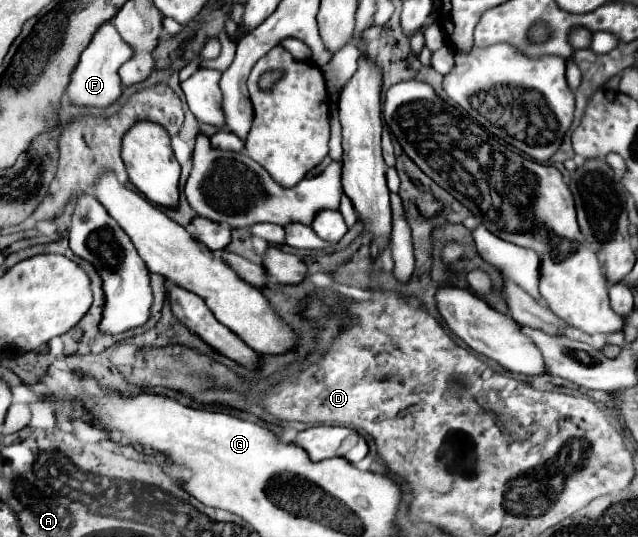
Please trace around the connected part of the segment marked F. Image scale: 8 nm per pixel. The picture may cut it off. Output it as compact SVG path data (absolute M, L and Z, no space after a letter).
M107 21L93 37L93 41L89 43L89 47L83 51L81 61L77 65L77 69L71 75L71 83L67 89L69 95L69 103L79 105L79 107L99 107L105 109L109 105L113 105L119 97L121 97L121 79L117 75L119 67L129 61L133 57L133 49L131 45L127 45L117 29L113 27L111 21Z

